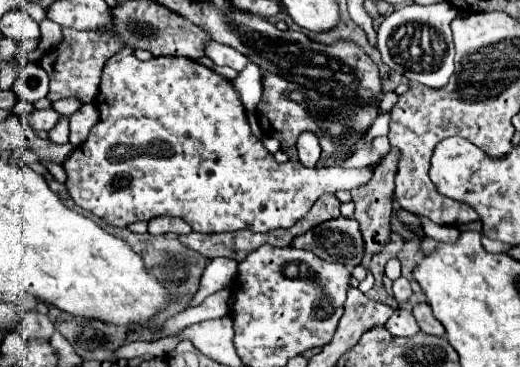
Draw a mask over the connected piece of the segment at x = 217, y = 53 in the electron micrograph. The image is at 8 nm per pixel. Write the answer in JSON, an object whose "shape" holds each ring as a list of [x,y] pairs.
{"shape":[[[217,41],[211,43],[211,47],[207,47],[207,57],[211,57],[215,61],[215,65],[229,65],[235,71],[243,71],[245,65],[247,65],[247,61],[249,61],[243,53],[235,51],[229,45],[217,43]]]}

